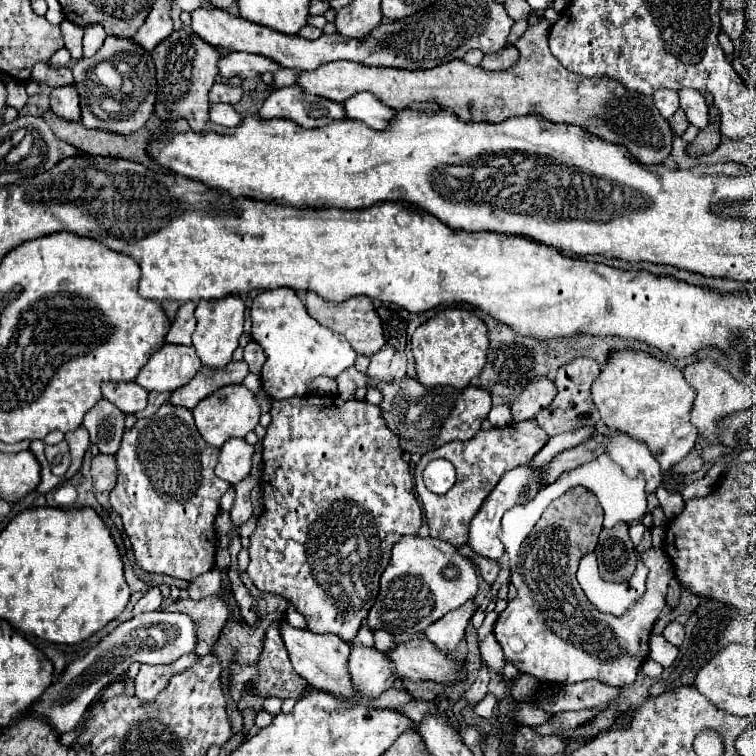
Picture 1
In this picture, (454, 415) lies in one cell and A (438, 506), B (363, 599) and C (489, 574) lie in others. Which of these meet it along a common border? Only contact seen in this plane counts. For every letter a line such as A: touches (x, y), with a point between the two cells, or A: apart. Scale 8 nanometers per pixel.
A: touches (451, 441)
B: touches (390, 429)
C: apart

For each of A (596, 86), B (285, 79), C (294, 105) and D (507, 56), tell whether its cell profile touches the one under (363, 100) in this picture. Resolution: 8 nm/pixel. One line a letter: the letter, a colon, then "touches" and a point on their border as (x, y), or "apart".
A: touches (373, 95)
B: apart
C: touches (343, 109)
D: apart

